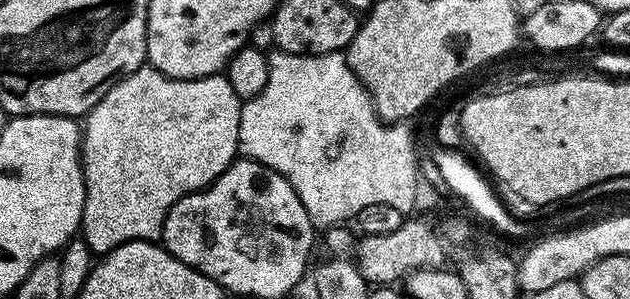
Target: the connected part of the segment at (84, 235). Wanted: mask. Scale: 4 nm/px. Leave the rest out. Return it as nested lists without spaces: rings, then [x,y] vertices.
[[[146,64],[140,70],[136,70],[131,76],[119,80],[95,104],[95,108],[84,115],[83,133],[81,136],[81,167],[85,177],[85,203],[83,204],[83,216],[81,217],[80,237],[89,245],[94,255],[104,256],[115,248],[119,248],[128,242],[152,242],[156,243],[163,232],[165,217],[169,210],[183,196],[195,193],[196,190],[203,190],[211,185],[218,176],[238,157],[237,141],[239,140],[239,116],[241,115],[242,99],[235,96],[235,88],[231,88],[228,77],[220,73],[208,74],[205,78],[179,78],[163,74],[153,69],[152,65]]]

